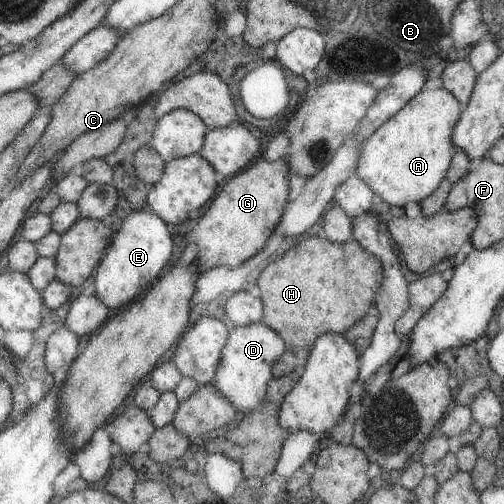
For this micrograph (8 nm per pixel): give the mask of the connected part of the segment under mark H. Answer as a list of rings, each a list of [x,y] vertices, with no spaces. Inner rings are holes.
[[[302,236],[287,249],[281,258],[268,263],[256,279],[262,304],[261,323],[273,330],[284,342],[283,354],[273,363],[272,376],[289,374],[305,364],[309,349],[318,336],[325,332],[344,334],[367,312],[372,311],[372,300],[382,279],[381,264],[375,256],[365,252],[353,239],[334,243],[321,237]]]

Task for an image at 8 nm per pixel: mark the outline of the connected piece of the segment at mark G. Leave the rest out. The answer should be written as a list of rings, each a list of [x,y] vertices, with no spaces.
[[[283,157],[271,163],[265,158],[257,158],[253,164],[249,164],[245,170],[233,174],[226,184],[219,188],[219,192],[209,202],[207,210],[202,216],[197,218],[197,224],[193,226],[191,232],[185,236],[196,246],[195,264],[197,264],[197,274],[203,274],[211,270],[214,266],[225,266],[225,268],[237,268],[245,260],[251,258],[254,254],[262,250],[265,240],[269,238],[272,231],[282,217],[284,205],[289,201],[291,195],[289,188],[289,170],[287,162]]]

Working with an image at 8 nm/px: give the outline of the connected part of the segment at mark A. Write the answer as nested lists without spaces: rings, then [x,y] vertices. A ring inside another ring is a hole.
[[[443,87],[430,90],[423,88],[362,142],[353,176],[361,179],[375,195],[391,206],[403,207],[405,202],[421,202],[439,186],[449,168],[449,160],[456,151],[451,144],[451,132],[462,109],[459,101]]]

